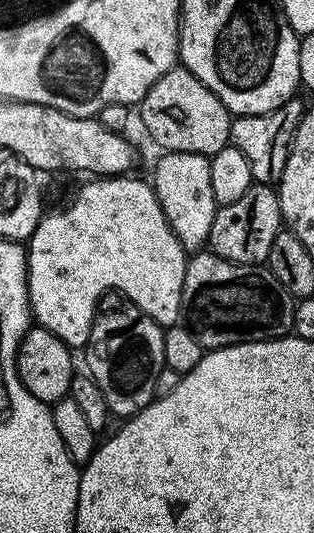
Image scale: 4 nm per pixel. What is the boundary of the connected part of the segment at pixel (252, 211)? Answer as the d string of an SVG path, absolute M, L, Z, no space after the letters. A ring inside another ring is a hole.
M252 184L249 190L237 202L229 202L216 207L211 233L207 239L210 251L222 260L238 264L266 265L269 250L273 247L273 238L284 227L279 193L266 184Z

